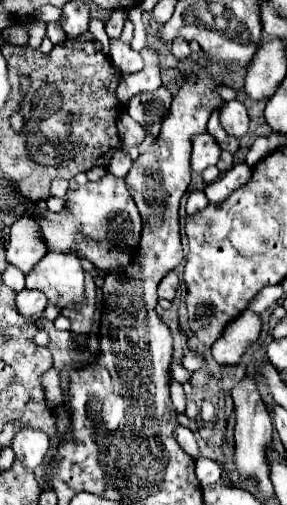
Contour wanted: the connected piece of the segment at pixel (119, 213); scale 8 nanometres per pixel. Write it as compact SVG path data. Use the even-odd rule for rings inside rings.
M106 173L104 181L88 181L84 187L72 191L68 205L70 209L64 213L38 213L38 221L48 249L82 253L102 271L126 267L132 259L142 231L142 219L126 189L126 181L114 177L112 173Z

